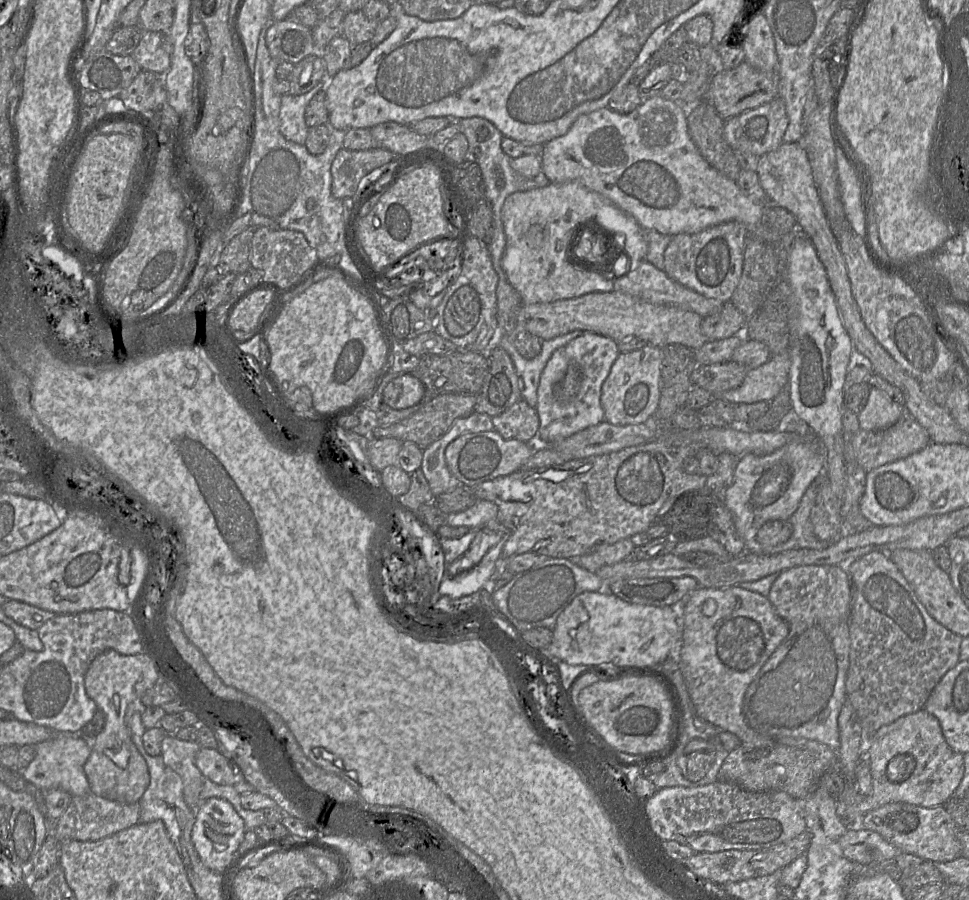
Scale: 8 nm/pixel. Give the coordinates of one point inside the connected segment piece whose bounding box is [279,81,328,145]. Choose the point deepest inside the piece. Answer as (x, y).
(293, 128)

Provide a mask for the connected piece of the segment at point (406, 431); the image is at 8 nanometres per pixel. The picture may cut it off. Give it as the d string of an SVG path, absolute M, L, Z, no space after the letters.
M439 394L409 417L391 425L376 427L372 432L372 438L396 438L402 442L413 442L423 451L431 443L441 438L456 419L471 414L476 402L477 394Z

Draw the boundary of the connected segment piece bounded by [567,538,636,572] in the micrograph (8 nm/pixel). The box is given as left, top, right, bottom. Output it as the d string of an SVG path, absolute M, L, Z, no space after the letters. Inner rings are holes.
M626 538L612 544L596 545L578 558L567 559L574 561L590 572L596 572L598 568L604 565L612 565L631 558L635 547L630 538Z

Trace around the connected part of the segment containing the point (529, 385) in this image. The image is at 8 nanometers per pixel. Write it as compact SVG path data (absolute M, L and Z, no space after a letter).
M575 330L550 340L543 340L540 354L533 359L522 357L509 340L508 335L499 335L499 346L507 352L513 362L516 373L522 381L522 399L528 405L533 408L537 405L537 388L540 377L552 354L582 333L582 331Z

